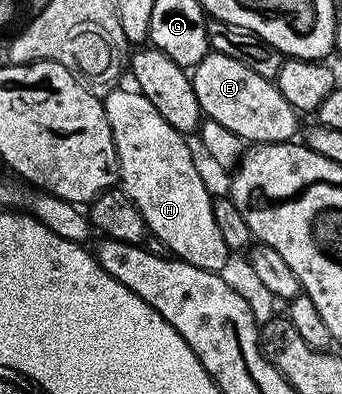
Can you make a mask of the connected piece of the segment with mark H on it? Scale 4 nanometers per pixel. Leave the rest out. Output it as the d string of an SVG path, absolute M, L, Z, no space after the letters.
M114 88L112 91L109 92L113 92L114 93L109 93L109 94L104 94L103 97L103 104L105 107L105 114L107 115L107 123L109 124L109 126L111 127L111 135L113 136L113 142L115 143L115 151L117 152L117 175L119 178L119 185L120 188L125 190L125 193L127 194L127 196L129 196L129 198L131 200L133 200L133 202L135 203L135 207L139 207L139 211L141 212L141 214L143 215L143 219L145 220L145 227L146 230L148 230L148 232L150 234L153 233L155 236L158 237L159 240L162 241L163 244L166 245L168 250L168 252L170 254L172 254L172 256L174 258L180 259L182 261L186 261L187 263L191 263L192 265L194 265L195 267L199 267L200 269L206 269L207 271L211 271L212 273L216 273L218 271L224 270L224 265L228 263L229 261L229 257L231 257L231 251L230 249L227 247L227 243L223 243L223 235L219 235L219 227L218 225L215 224L215 215L213 214L213 197L211 196L211 192L209 193L209 189L207 186L205 186L205 181L203 178L201 178L201 173L199 170L197 170L197 165L195 162L193 162L193 153L191 150L189 150L189 145L186 140L186 138L183 136L182 133L180 133L179 131L175 131L175 127L171 127L171 123L167 123L167 119L163 119L163 115L159 115L159 111L155 111L155 107L151 107L151 103L149 102L149 100L147 98L145 98L145 96L139 92L134 91L132 88L129 89L117 89Z

